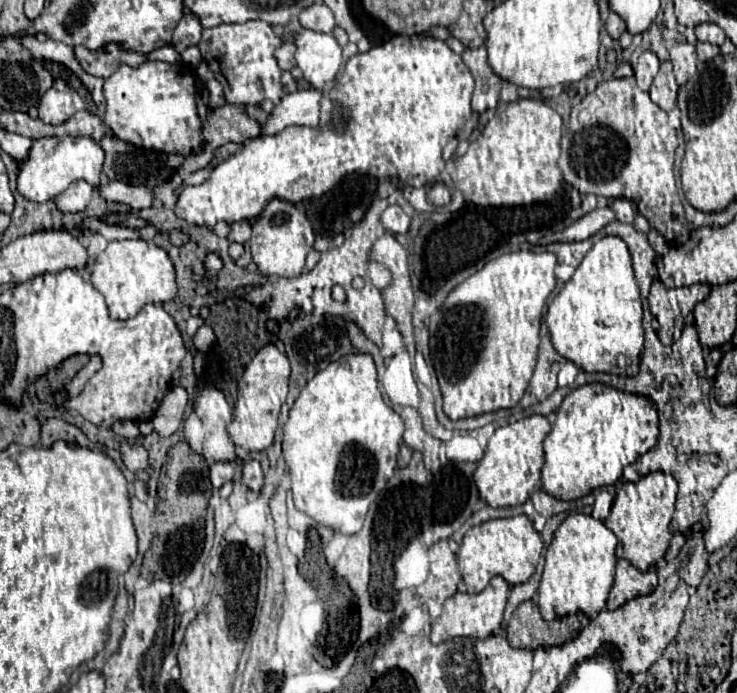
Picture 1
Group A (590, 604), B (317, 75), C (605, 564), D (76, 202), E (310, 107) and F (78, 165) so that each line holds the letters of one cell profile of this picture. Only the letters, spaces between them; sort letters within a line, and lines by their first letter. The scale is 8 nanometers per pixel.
A C
B
D
E
F

